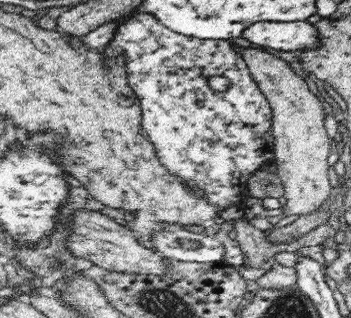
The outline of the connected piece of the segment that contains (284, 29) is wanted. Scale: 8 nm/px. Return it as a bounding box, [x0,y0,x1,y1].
[242,21,320,52]

